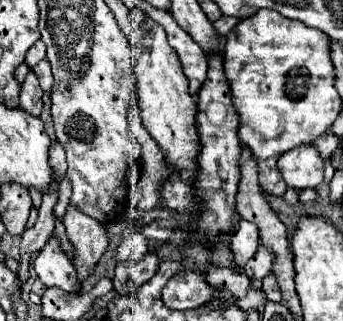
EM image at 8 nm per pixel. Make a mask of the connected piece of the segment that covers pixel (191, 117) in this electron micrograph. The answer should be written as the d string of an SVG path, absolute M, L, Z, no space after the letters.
M145 18L141 24L143 38L137 46L133 46L135 54L135 76L137 76L137 96L141 108L141 120L147 132L163 150L167 162L177 168L195 168L195 158L199 154L199 138L195 130L195 100L189 96L187 78L181 70L181 62L177 62L177 52L169 46L165 28L153 18Z

